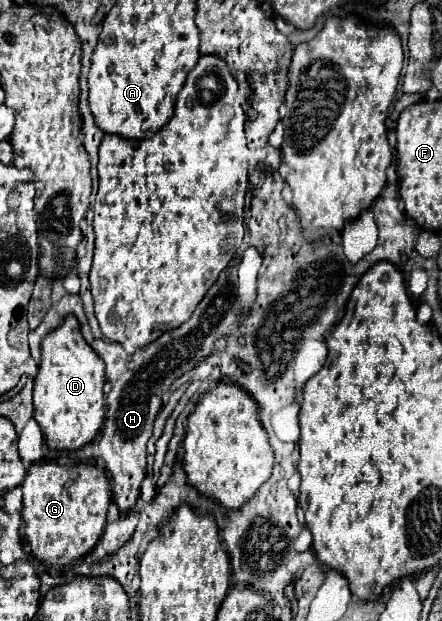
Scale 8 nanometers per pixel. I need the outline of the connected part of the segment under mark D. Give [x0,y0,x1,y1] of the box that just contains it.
[33,316,105,450]

